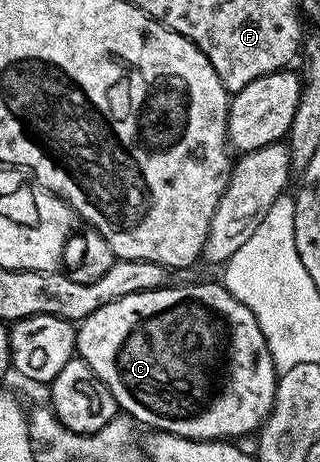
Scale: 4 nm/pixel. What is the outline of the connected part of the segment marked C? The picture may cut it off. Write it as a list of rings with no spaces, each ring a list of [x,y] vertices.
[[[220,281],[201,282],[198,286],[172,286],[166,284],[160,290],[148,290],[131,296],[123,296],[119,300],[111,300],[111,304],[103,304],[103,308],[95,308],[91,316],[87,316],[77,326],[77,349],[76,353],[89,365],[91,372],[103,380],[103,384],[111,393],[118,407],[134,423],[142,422],[145,426],[153,426],[154,431],[162,430],[175,436],[194,438],[204,442],[216,442],[218,440],[241,440],[244,434],[260,431],[265,419],[273,408],[276,398],[276,386],[279,372],[273,367],[271,352],[267,348],[267,340],[255,320],[255,316],[231,292],[225,289]]]

